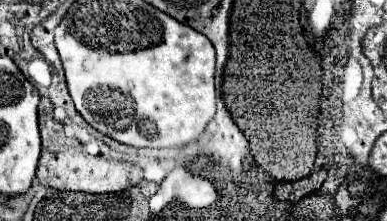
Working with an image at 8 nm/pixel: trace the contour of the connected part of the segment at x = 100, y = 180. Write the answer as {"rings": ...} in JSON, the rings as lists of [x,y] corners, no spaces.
{"rings":[[[51,101],[39,103],[39,131],[43,141],[43,151],[39,159],[37,179],[41,185],[49,185],[59,191],[81,191],[81,193],[113,193],[125,191],[143,179],[143,169],[123,161],[105,161],[103,157],[93,157],[85,147],[63,133],[63,125],[53,117]]]}

